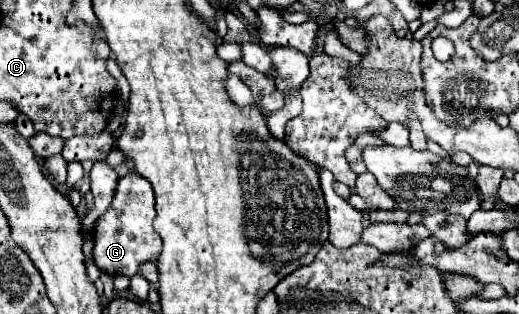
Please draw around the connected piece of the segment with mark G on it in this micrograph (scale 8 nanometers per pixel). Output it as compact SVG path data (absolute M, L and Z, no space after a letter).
M129 172L119 179L115 198L105 214L99 216L93 230L93 258L105 274L135 276L143 262L155 262L161 254L161 238L153 230L155 198L149 180L137 172Z

